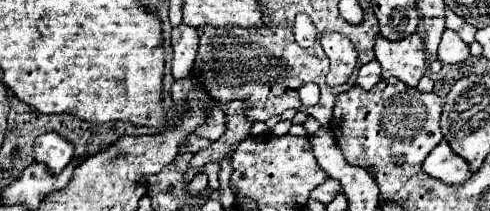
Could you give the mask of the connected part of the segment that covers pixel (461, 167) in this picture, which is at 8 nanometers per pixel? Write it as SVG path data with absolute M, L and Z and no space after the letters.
M442 140L422 162L422 170L444 182L444 184L462 184L470 178L470 166L464 162L464 158L460 158L458 154L452 152L452 148L448 146L446 140Z

